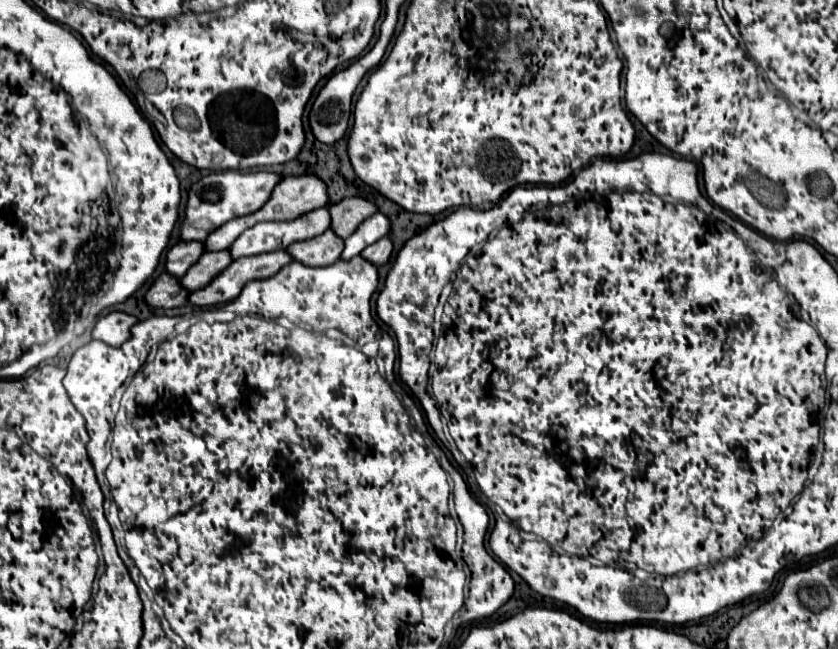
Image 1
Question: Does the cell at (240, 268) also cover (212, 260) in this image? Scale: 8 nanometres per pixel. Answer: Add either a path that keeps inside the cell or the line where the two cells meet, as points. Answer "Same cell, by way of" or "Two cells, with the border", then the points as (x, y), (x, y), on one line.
Two cells, with the border (190, 292), (206, 287), (219, 273), (227, 269), (234, 260)

